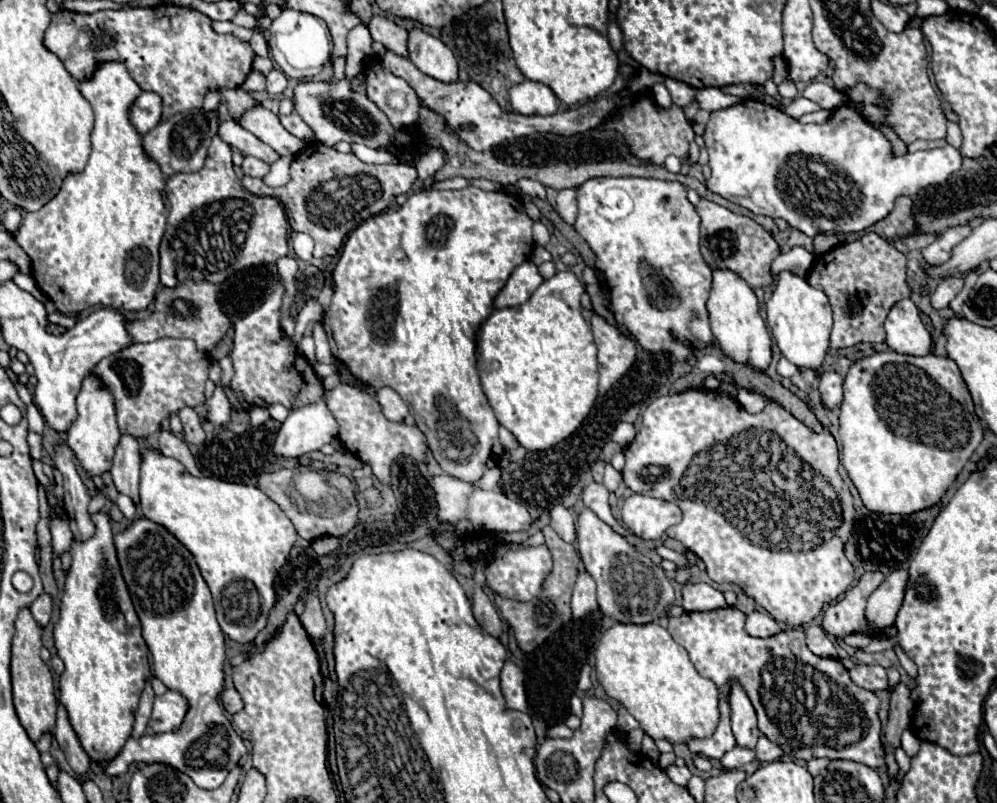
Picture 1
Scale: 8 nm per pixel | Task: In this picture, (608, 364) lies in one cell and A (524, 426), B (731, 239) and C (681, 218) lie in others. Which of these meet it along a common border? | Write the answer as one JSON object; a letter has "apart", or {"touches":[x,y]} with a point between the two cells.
{"A":{"touches":[596,355]},"B":"apart","C":{"touches":[628,335]}}

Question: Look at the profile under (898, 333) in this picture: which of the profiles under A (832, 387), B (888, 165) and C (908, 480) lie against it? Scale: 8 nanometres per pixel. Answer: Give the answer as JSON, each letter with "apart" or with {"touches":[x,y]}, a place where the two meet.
{"A":"apart","B":"apart","C":{"touches":[906,354]}}

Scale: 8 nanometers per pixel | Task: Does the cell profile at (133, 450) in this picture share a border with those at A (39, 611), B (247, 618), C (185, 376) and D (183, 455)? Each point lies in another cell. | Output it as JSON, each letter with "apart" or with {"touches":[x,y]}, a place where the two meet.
{"A":"apart","B":{"touches":[139,475]},"C":{"touches":[132,436]},"D":"apart"}

